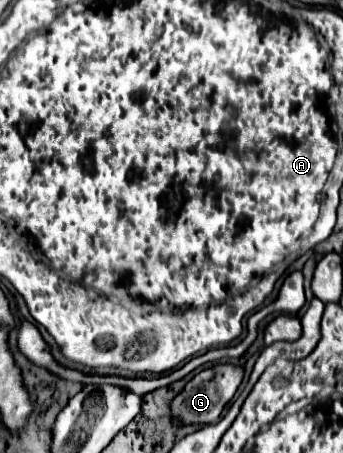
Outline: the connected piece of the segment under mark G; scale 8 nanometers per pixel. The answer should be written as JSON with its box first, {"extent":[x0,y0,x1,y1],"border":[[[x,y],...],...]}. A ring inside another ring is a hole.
{"extent":[170,365,244,427],"border":[[[214,365],[214,367],[202,369],[200,373],[196,373],[170,403],[170,423],[172,423],[172,427],[216,423],[222,415],[222,409],[234,397],[238,385],[242,383],[242,377],[244,377],[242,367],[232,367],[232,365]]]}

